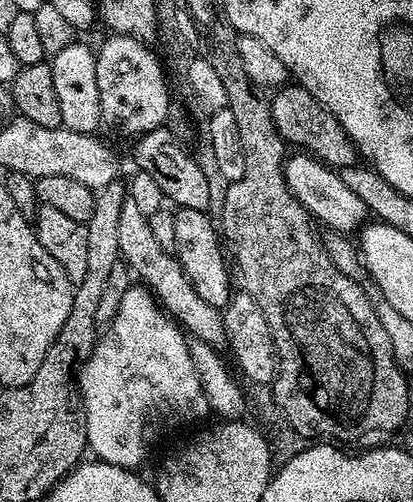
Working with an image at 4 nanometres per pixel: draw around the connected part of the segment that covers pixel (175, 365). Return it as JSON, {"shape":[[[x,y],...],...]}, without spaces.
{"shape":[[[130,288],[120,299],[116,315],[103,333],[106,334],[95,340],[90,354],[76,373],[82,412],[86,418],[86,444],[97,460],[107,461],[121,469],[137,470],[138,465],[145,463],[150,448],[165,433],[181,425],[190,425],[201,417],[211,416],[212,410],[190,354],[187,334],[167,316],[149,289]]]}

